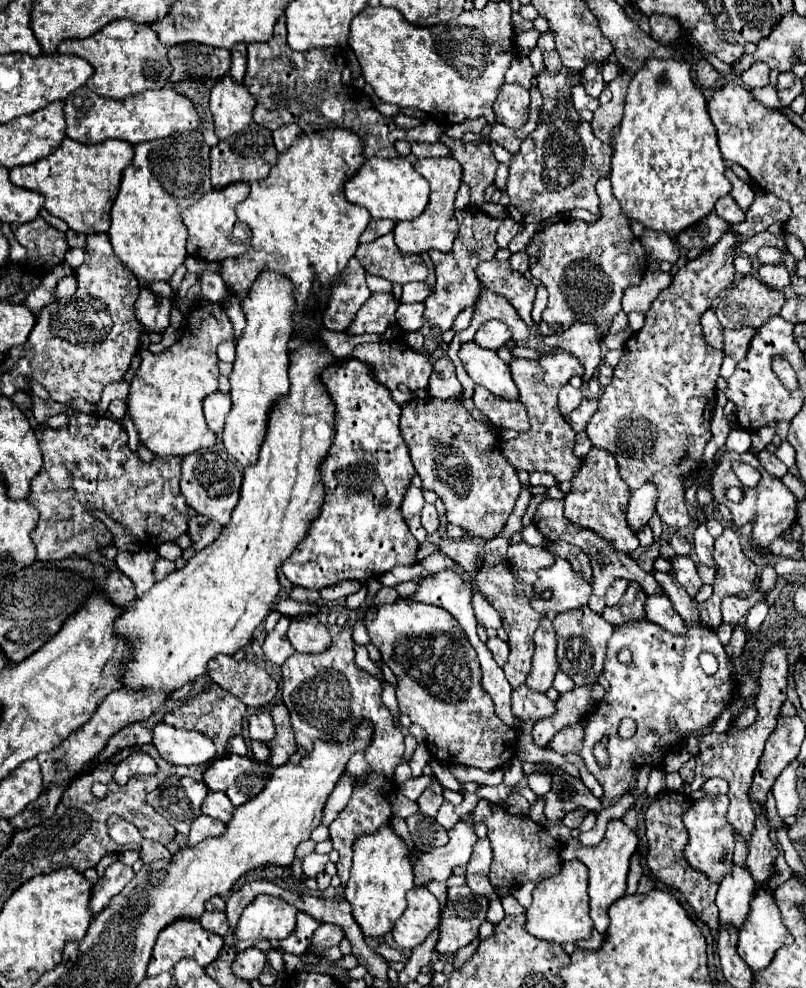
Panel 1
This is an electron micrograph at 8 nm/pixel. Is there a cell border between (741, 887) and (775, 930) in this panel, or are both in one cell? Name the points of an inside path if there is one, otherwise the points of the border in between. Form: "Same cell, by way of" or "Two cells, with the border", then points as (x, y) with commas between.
Two cells, with the border (738, 929), (741, 929), (741, 926), (745, 923), (746, 917), (749, 915), (749, 904), (751, 903), (752, 893), (753, 890), (756, 888), (756, 885)

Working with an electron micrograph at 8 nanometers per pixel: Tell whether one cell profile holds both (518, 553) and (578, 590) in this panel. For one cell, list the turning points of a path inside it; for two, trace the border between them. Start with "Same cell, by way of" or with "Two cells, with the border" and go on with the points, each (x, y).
Two cells, with the border (537, 573), (542, 569), (552, 567), (552, 565), (555, 563), (556, 557)

